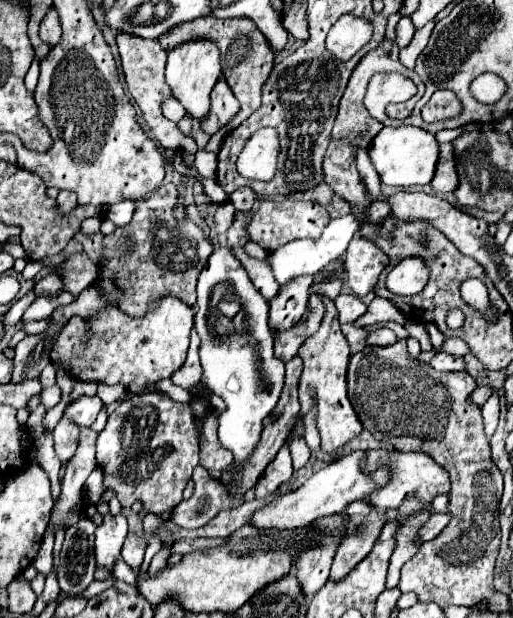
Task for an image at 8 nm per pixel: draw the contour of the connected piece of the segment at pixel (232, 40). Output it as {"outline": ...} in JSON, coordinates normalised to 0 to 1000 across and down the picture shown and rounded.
{"outline":[[[402,26],[402,29],[382,29],[370,36],[355,36],[347,42],[339,42],[331,52],[312,58],[316,65],[316,78],[324,78],[324,84],[347,78],[359,68],[370,65],[409,65],[425,74],[429,81],[429,100],[433,100],[433,117],[437,126],[448,139],[448,146],[456,149],[456,155],[468,162],[472,175],[460,184],[460,191],[452,191],[452,197],[444,204],[437,204],[425,217],[417,217],[400,238],[400,244],[413,244],[425,248],[437,220],[464,207],[491,181],[499,181],[507,175],[507,155],[511,155],[511,136],[522,129],[530,107],[534,107],[534,84],[526,81],[519,61],[511,58],[511,52],[503,52],[499,39],[491,32],[480,29],[441,29],[441,32],[425,32],[417,26]]]}

